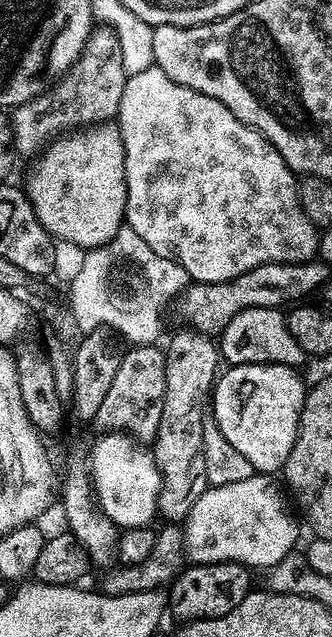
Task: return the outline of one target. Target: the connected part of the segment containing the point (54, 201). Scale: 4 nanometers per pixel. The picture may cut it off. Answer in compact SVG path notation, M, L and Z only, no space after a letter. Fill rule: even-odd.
M107 120L105 122L88 124L83 128L73 129L63 136L52 138L51 141L39 151L38 156L40 156L40 159L28 170L28 186L26 185L26 193L30 200L30 204L34 208L34 212L38 216L38 220L45 226L53 239L59 240L61 243L63 243L62 241L69 242L72 246L84 246L83 249L85 251L92 250L95 246L101 246L110 241L110 239L119 232L120 227L125 225L126 222L124 217L124 213L126 212L126 156L124 155L124 145L122 144L119 125L113 124L111 121Z

